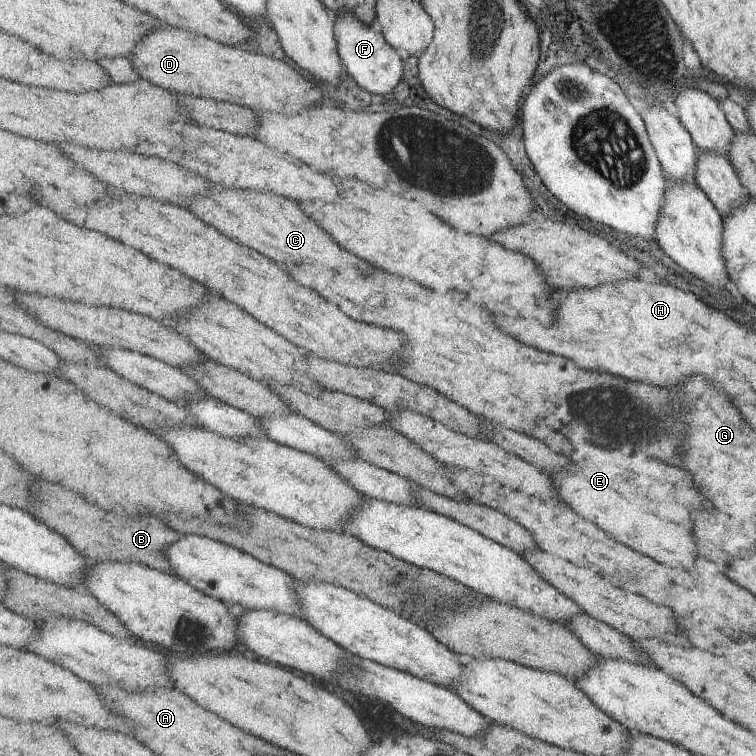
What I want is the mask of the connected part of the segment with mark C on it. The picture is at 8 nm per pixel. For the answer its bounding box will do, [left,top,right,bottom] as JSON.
[189,190,369,270]

